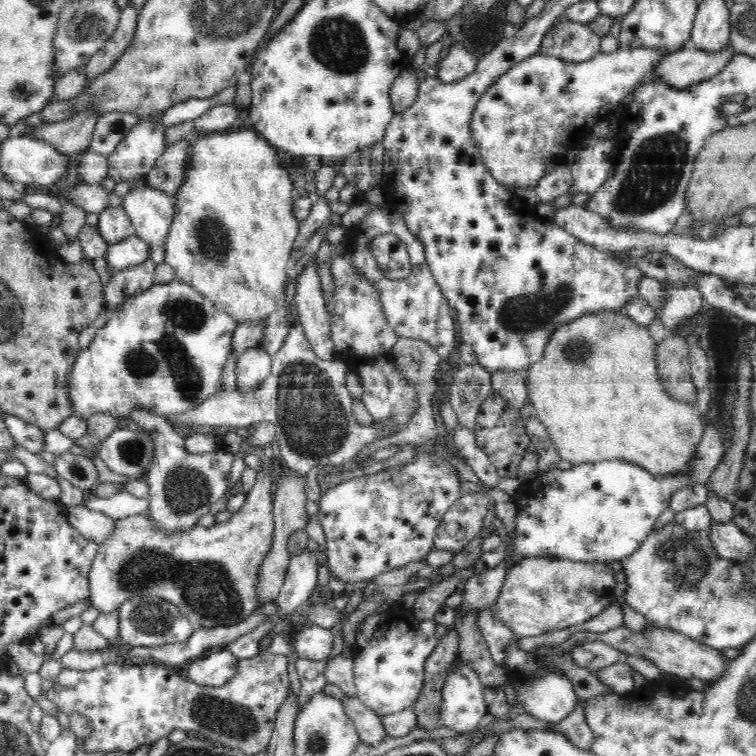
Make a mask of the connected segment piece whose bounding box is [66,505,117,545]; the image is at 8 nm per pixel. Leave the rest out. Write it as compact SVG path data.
M83 505L67 508L67 520L82 536L101 545L113 533L116 520Z

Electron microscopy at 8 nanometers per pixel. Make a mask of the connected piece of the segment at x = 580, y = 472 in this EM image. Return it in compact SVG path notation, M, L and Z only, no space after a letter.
M707 422L702 440L697 449L697 456L693 464L684 473L653 476L645 468L622 462L608 460L598 464L573 465L568 470L550 470L546 474L539 474L532 480L522 481L513 496L518 506L516 518L515 553L511 563L502 563L483 573L467 573L465 590L463 592L460 610L473 610L477 616L490 604L499 599L505 576L509 568L525 556L542 556L548 559L570 559L580 562L610 563L630 556L634 550L644 542L650 523L655 522L662 513L670 508L671 497L680 488L699 487L709 484L712 472L720 464L725 454L725 444L722 442L722 428L724 425L714 425Z

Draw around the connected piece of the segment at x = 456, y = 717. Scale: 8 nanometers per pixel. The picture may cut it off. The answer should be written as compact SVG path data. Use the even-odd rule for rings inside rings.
M458 657L457 667L449 673L442 690L442 723L460 734L476 730L487 713L484 686L478 674Z

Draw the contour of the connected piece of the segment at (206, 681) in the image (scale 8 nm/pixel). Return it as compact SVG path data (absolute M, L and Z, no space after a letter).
M220 648L193 660L185 675L192 682L202 686L222 686L234 678L239 667L239 659L234 653Z

